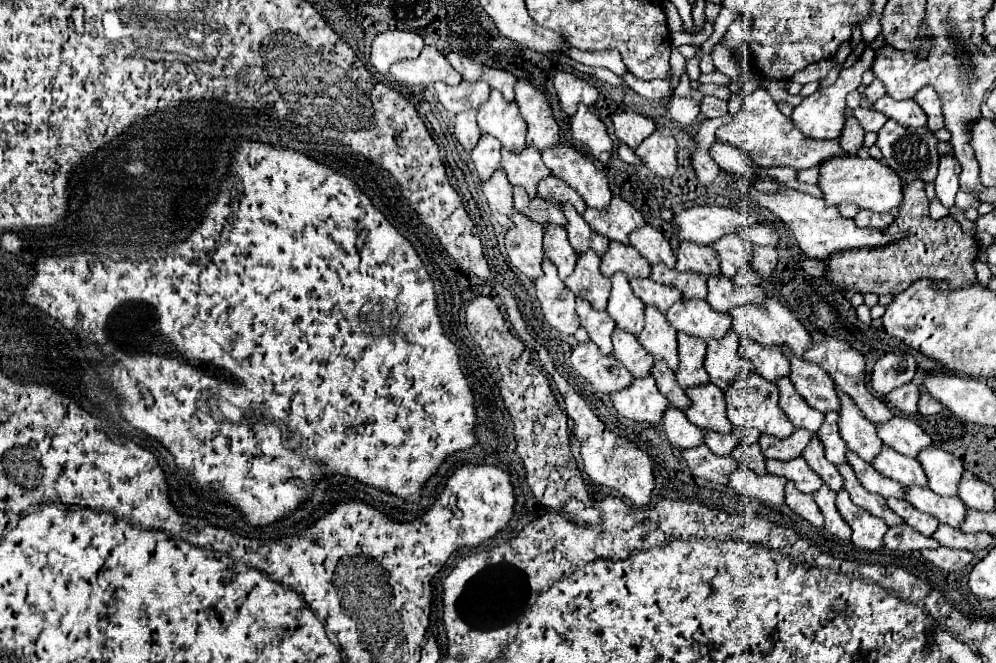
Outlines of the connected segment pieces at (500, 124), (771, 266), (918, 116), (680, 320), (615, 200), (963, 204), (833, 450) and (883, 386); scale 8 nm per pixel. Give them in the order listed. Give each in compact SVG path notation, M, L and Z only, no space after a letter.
M492 90L488 100L480 104L478 126L512 152L522 152L526 146L526 122L520 116L518 104L506 102L496 90Z
M754 246L754 254L752 254L752 266L754 270L764 276L764 278L772 278L776 266L778 266L778 250L776 248L760 248Z
M890 96L880 98L874 104L874 110L886 114L888 118L896 120L902 126L912 126L912 128L920 128L926 124L926 114L924 110L914 102L913 99L904 100L904 102L896 102Z
M682 298L680 302L674 302L666 316L676 330L704 340L724 336L732 326L728 314L712 310L710 304L700 298Z
M612 196L608 210L586 208L582 216L592 230L622 244L628 244L628 234L644 224L642 214L628 200L620 196Z
M959 190L955 198L955 206L959 207L962 210L966 210L971 206L977 209L979 204L980 202L976 200L971 194L966 193L962 190Z
M828 412L826 414L826 420L822 424L822 428L818 430L818 436L824 444L824 450L826 450L826 458L832 462L832 464L842 464L846 462L844 460L844 452L846 452L846 444L838 432L838 414L836 412Z
M886 354L882 356L872 372L872 388L880 394L886 396L894 388L900 388L908 382L912 382L916 374L916 360L910 354Z

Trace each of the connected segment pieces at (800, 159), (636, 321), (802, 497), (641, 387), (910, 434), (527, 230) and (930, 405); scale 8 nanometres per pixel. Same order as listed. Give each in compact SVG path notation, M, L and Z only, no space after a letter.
M764 88L756 90L744 102L740 112L732 118L732 122L716 130L716 140L744 150L748 158L752 158L758 166L764 166L764 168L790 166L796 170L804 170L804 168L818 166L828 158L844 154L838 140L812 140L812 138L808 140L804 134L800 134L800 130L792 124L792 120L778 110L776 102L770 98L770 94Z
M616 272L612 276L612 292L606 310L616 320L618 328L624 328L626 332L638 336L640 328L644 326L644 302L634 296L628 284L628 276L622 272Z
M786 482L784 496L786 496L786 504L788 504L788 508L792 512L796 512L798 516L806 518L814 526L824 524L824 518L820 516L820 510L816 508L816 502L812 500L812 494L804 494L804 492L796 490L796 486L792 482Z
M644 376L644 378L634 378L634 382L612 394L612 402L614 408L636 422L660 422L664 408L668 406L668 400L664 400L664 396L658 392L656 382L652 380L652 376Z
M894 416L886 424L878 424L876 430L886 446L906 456L916 456L920 448L926 448L932 442L930 436L916 422L900 416Z
M518 210L512 212L510 220L514 222L514 228L506 232L506 252L510 256L510 262L534 280L542 272L542 228L538 222L530 220Z
M922 394L920 396L920 400L918 400L918 412L920 414L938 414L942 410L942 404L938 402L938 400L934 400L932 396L928 396L928 394Z

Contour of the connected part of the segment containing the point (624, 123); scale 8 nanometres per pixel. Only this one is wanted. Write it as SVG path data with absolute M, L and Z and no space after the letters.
M638 112L616 114L614 116L614 128L616 128L616 136L624 144L628 144L632 150L636 150L636 146L656 130L654 122Z

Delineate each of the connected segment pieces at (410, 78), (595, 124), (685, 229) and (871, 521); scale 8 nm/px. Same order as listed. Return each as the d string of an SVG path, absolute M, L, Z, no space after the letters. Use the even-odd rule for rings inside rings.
M426 46L416 60L396 62L390 74L400 82L414 84L414 86L430 84L430 82L434 84L436 80L442 80L446 84L458 84L462 80L462 76L446 62L442 52L438 52L434 46ZM430 76L432 80L428 80Z
M580 104L576 114L572 116L572 136L576 142L582 142L584 150L594 156L598 162L606 164L612 156L614 142L610 140L604 122L596 116L594 108Z
M694 206L690 210L682 210L674 216L674 226L678 228L678 238L700 240L704 244L712 244L726 234L740 232L758 224L758 220L720 206Z
M840 490L836 496L836 508L842 514L842 518L846 520L846 524L852 528L852 542L858 548L878 550L882 546L884 532L888 530L884 520L864 512L862 508L856 508L848 500L848 492L844 492L844 490Z

